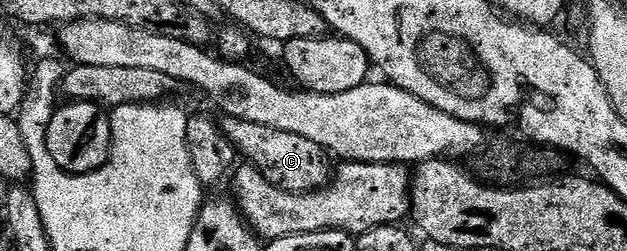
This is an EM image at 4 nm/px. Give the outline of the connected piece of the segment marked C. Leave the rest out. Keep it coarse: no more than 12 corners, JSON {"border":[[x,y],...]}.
{"border":[[222,117],[229,144],[284,192],[326,187],[325,149]]}

